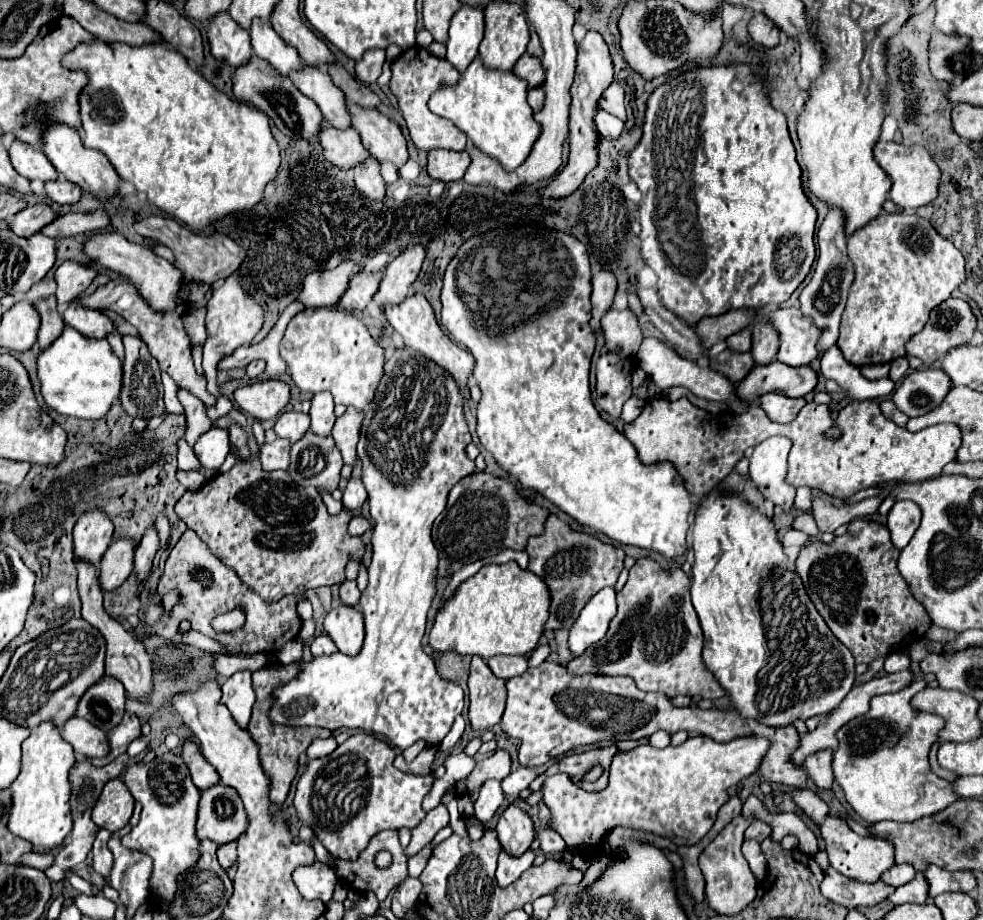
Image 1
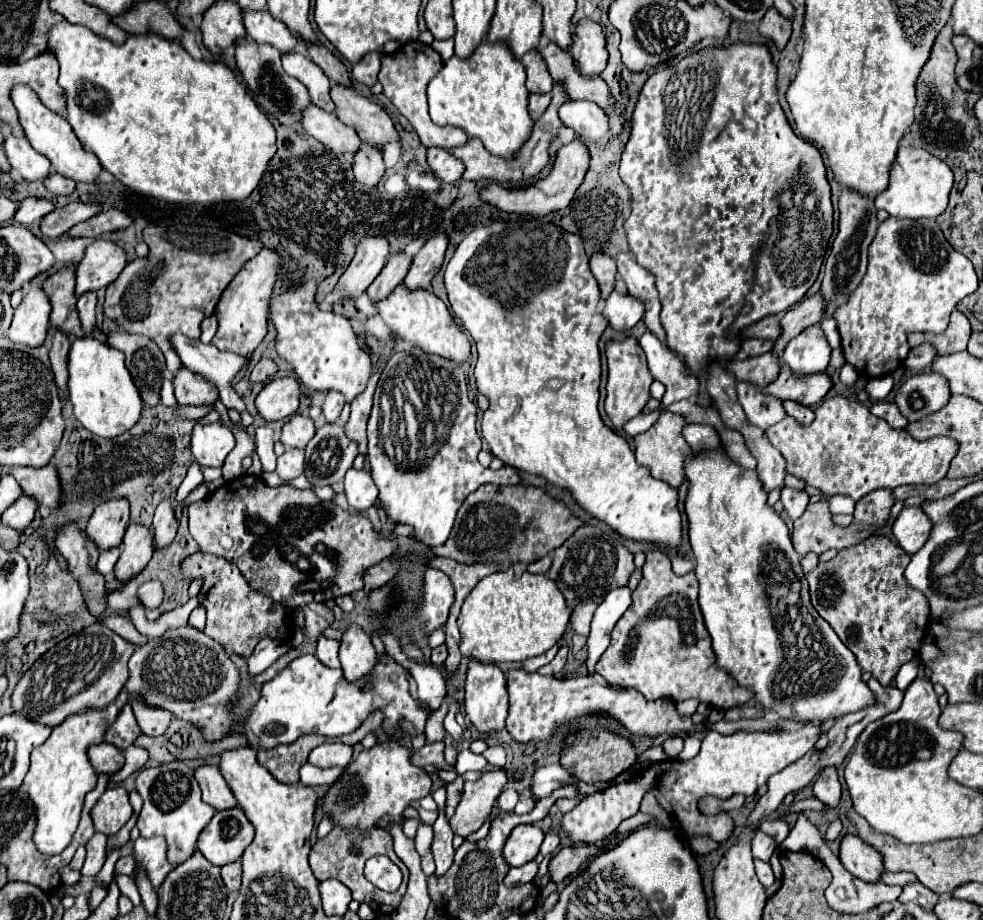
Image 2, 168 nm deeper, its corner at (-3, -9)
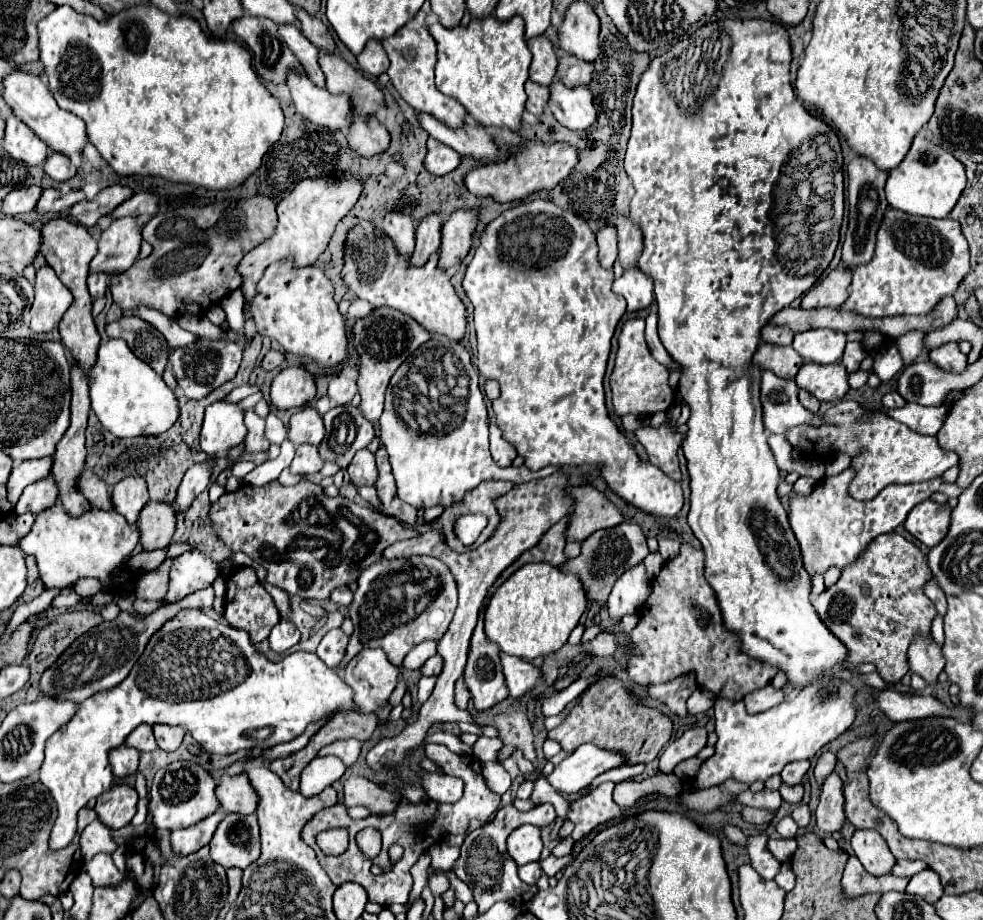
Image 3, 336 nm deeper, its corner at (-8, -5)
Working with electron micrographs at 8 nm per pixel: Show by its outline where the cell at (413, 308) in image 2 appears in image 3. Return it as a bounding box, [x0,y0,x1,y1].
[343,222,467,342]

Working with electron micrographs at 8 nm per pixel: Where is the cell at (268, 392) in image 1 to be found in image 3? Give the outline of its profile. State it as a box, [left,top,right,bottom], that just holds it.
[271,368,315,410]

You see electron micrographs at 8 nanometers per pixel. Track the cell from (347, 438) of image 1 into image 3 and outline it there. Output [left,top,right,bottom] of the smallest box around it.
[353,308,431,428]

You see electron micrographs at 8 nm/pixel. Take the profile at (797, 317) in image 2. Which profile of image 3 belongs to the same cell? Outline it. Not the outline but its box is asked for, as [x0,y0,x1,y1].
[801,268,851,308]

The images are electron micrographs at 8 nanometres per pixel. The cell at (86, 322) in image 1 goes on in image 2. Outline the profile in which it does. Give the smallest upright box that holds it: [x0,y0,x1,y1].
[78,292,96,336]

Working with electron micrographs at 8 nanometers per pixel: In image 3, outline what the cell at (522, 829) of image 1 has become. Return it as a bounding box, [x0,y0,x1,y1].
[507,826,543,866]

